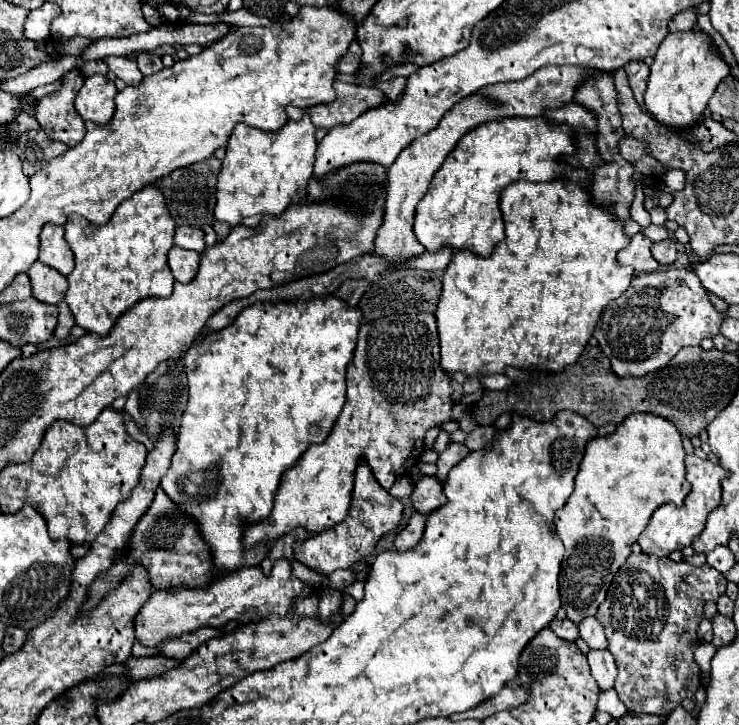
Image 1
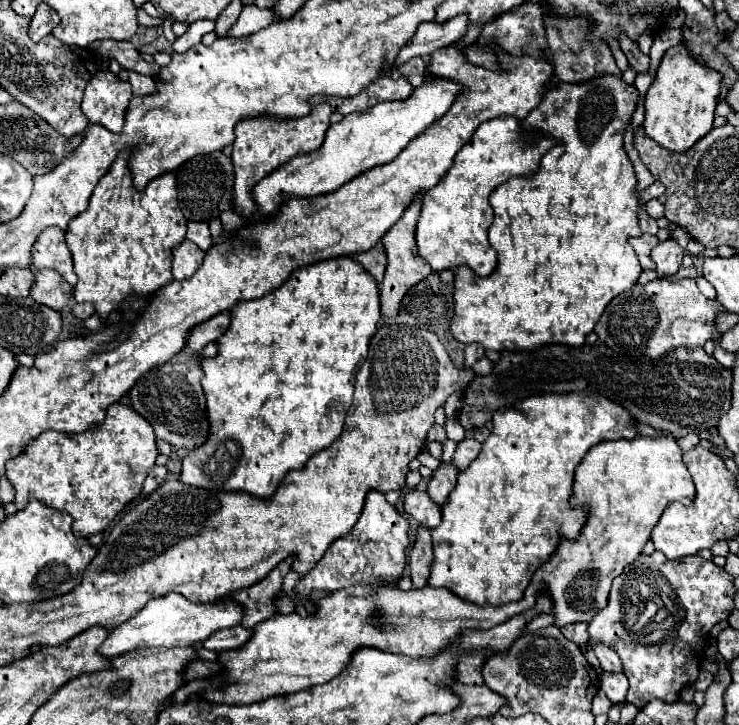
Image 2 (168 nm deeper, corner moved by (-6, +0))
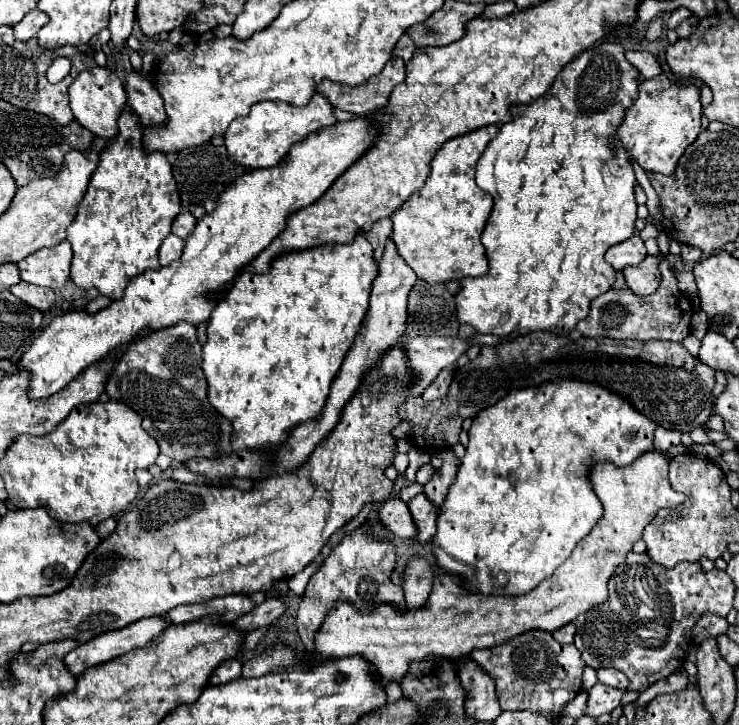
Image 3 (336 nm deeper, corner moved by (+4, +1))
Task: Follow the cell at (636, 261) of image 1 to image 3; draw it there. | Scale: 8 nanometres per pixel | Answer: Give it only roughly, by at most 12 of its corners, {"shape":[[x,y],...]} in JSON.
{"shape":[[632,235],[606,251],[606,261],[622,271],[646,257],[644,241]]}

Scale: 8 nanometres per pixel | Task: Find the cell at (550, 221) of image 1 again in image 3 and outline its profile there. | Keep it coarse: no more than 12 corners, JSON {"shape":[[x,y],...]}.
{"shape":[[600,41],[476,167],[460,325],[568,335],[616,281],[638,93]]}

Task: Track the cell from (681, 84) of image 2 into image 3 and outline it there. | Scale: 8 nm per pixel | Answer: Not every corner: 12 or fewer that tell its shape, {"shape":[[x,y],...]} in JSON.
{"shape":[[640,83],[618,137],[668,175],[702,131],[700,87]]}

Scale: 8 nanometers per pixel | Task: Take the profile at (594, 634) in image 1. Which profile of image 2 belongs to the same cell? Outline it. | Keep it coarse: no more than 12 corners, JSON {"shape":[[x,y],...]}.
{"shape":[[592,644],[604,672],[624,672],[618,654],[604,644]]}

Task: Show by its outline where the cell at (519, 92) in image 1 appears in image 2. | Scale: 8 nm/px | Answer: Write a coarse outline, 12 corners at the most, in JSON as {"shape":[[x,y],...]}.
{"shape":[[420,202],[382,238],[388,266],[380,286],[382,322],[432,270],[416,254]]}

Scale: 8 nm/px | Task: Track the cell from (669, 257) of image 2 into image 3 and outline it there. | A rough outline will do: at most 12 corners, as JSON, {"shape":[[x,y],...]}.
{"shape":[[648,255],[638,267],[624,269],[626,285],[640,295],[660,285],[662,259]]}

